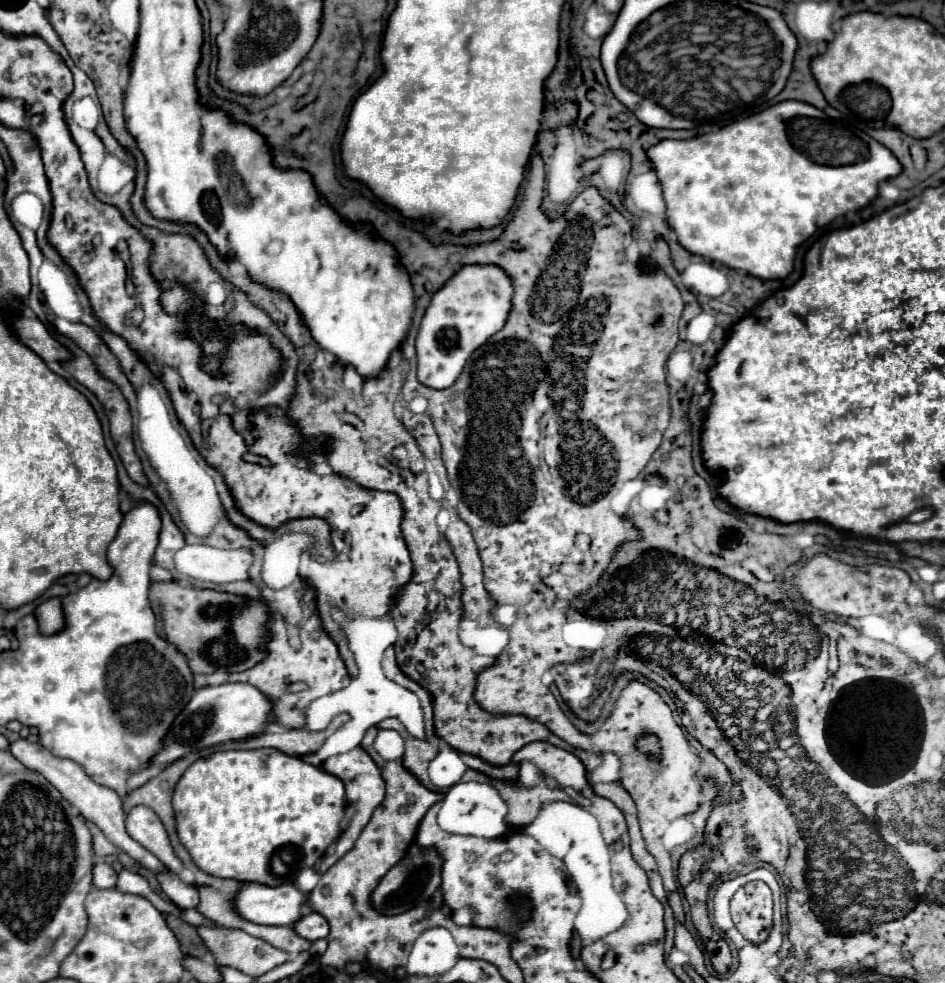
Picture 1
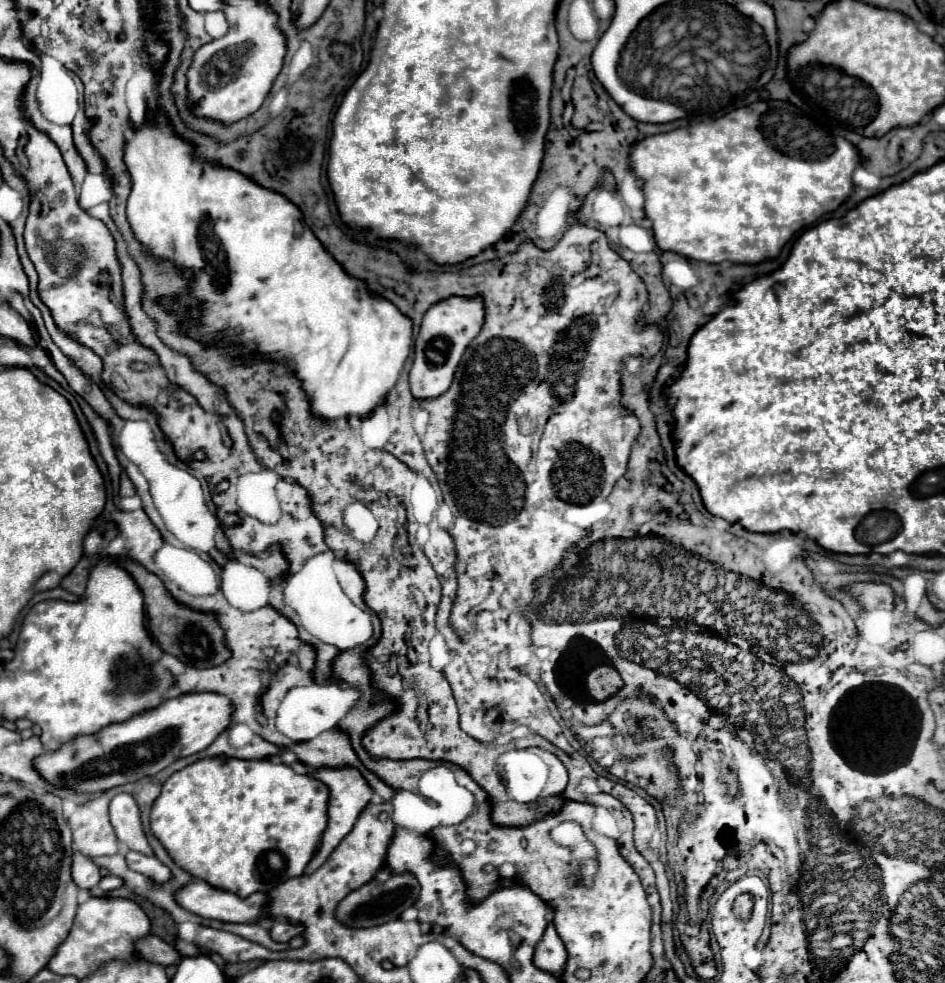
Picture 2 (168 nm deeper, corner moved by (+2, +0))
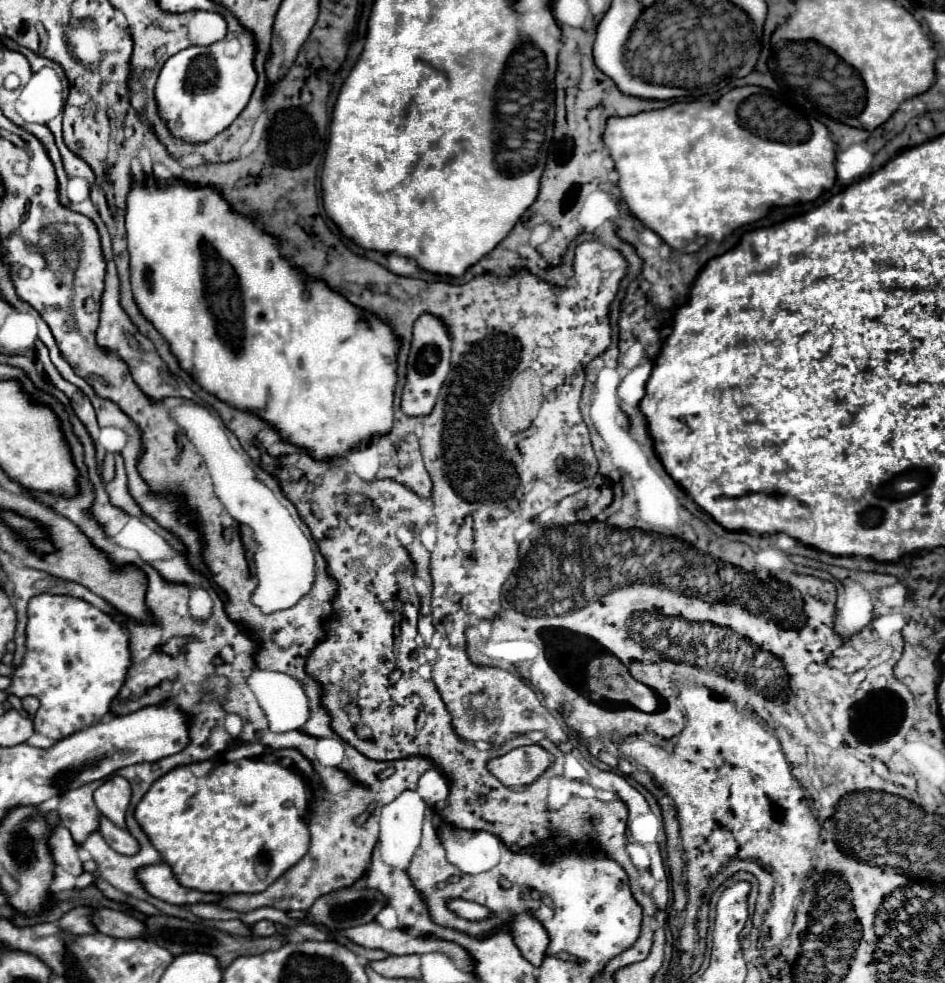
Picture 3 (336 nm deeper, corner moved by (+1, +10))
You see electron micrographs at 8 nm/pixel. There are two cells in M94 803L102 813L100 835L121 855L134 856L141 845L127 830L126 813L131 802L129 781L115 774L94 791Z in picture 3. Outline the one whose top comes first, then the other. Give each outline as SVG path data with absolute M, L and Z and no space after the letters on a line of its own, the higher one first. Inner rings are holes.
M115 774L94 791L94 803L102 816L107 817L119 829L127 830L126 813L131 802L129 781Z
M107 817L101 818L100 835L104 837L106 843L121 855L134 856L140 852L141 845L128 830L119 829Z

